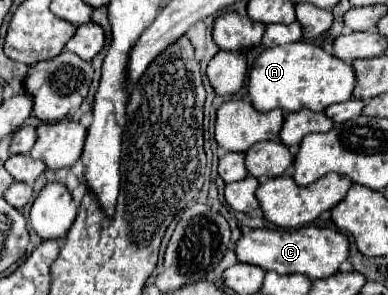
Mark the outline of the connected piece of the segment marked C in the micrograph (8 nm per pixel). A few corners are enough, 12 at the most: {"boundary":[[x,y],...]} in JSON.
{"boundary":[[254,229],[236,243],[240,263],[308,279],[348,259],[340,231]]}

